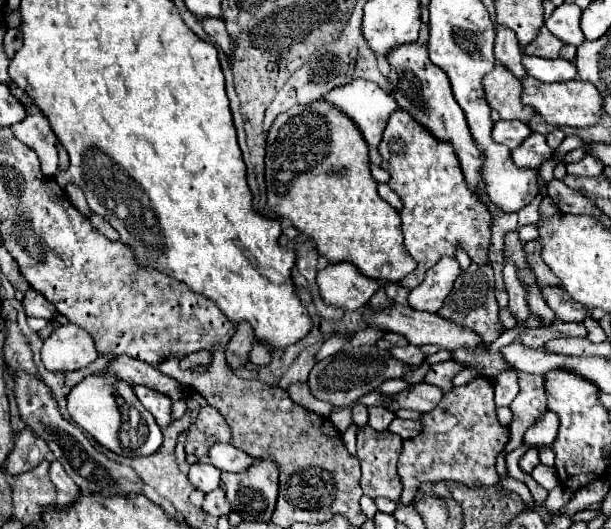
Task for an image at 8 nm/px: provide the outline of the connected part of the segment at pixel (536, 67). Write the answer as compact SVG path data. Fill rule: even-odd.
M523 52L521 64L531 78L537 78L541 82L565 82L565 80L573 80L577 76L577 68L563 58L545 60L545 58L529 56Z

